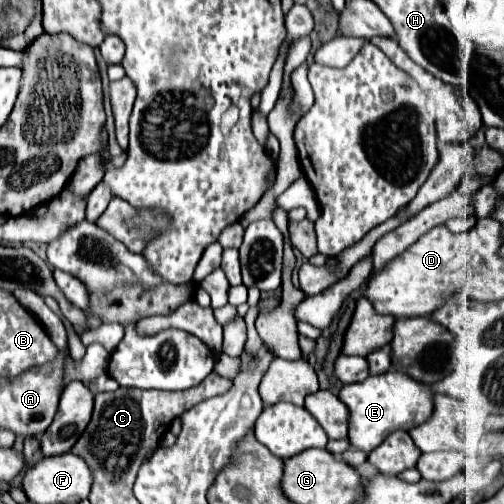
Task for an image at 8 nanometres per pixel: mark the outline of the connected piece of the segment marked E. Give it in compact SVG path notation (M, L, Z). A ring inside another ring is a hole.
M389 370L379 376L369 376L357 384L345 384L339 390L341 402L349 408L349 442L353 448L371 452L377 448L391 432L395 430L411 430L423 424L433 412L433 392L427 384L421 384L407 374L397 370Z

